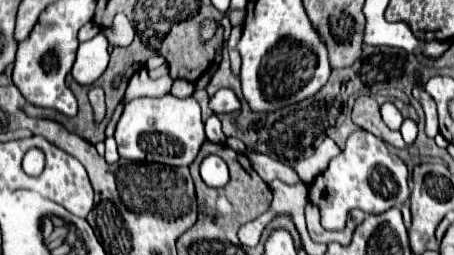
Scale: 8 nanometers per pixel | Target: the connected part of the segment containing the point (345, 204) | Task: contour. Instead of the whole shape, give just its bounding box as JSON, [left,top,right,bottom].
[309,130,409,230]

